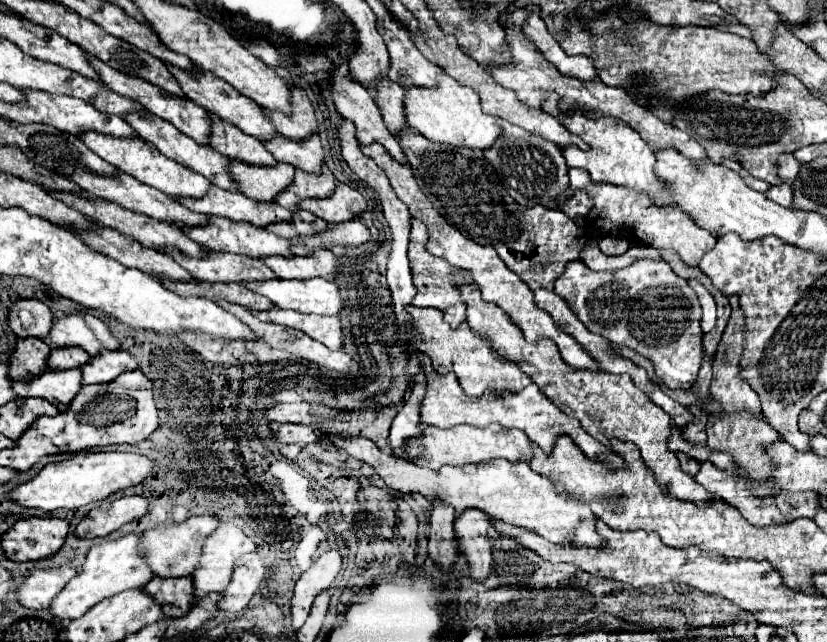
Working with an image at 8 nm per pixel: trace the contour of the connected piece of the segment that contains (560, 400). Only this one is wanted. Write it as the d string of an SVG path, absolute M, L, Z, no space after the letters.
M459 282L455 286L461 290L471 330L477 336L487 336L497 356L503 356L503 360L515 360L515 364L519 364L519 368L523 368L523 372L531 376L531 380L549 400L555 400L555 404L559 404L559 408L563 408L567 416L573 416L581 422L587 434L591 434L603 446L609 446L611 438L633 442L639 448L643 462L655 472L655 478L663 488L669 490L671 496L679 500L689 500L693 504L711 502L709 494L695 482L695 478L687 476L681 470L677 456L667 450L667 436L671 434L671 416L667 416L657 404L653 404L639 388L635 388L633 380L627 374L575 372L575 368L567 368L551 340L539 340L539 344L527 342L519 326L509 320L509 316L495 304L485 302L473 282Z

